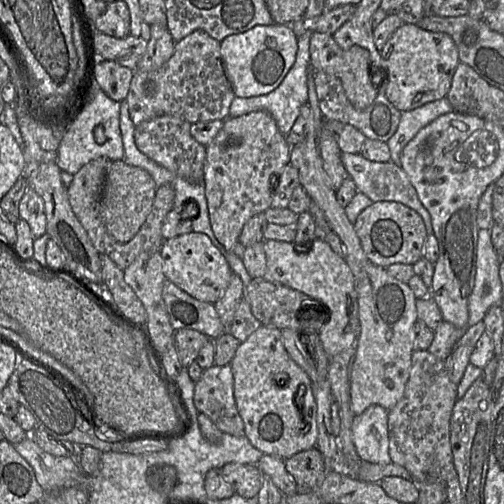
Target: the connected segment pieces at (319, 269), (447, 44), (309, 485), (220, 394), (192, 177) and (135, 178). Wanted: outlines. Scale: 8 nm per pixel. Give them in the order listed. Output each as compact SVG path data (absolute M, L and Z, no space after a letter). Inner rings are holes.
M316 238L306 253L298 253L293 243L265 240L266 272L264 279L279 283L321 302L327 311L327 321L319 338L328 358L357 343L360 333L355 277L345 258L336 254L323 238Z
M405 23L389 38L380 56L387 68L386 98L400 112L411 111L446 97L460 63L458 49L451 36Z
M316 447L290 456L285 460L285 467L293 476L298 491L312 491L326 475L324 457Z
M230 364L205 369L195 383L193 401L198 412L208 416L222 432L245 436L244 422L235 402Z
M159 116L135 126L134 141L140 152L175 175L197 184L203 184L206 147L198 143L190 133L191 123L173 116Z
M115 160L108 164L103 193L102 220L109 234L120 243L127 243L138 233L150 214L157 186L152 176L144 169Z

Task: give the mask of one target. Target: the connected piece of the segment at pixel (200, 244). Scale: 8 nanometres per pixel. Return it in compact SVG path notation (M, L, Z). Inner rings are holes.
M191 232L165 240L159 252L166 280L193 298L214 304L228 287L233 271L226 257L206 234Z

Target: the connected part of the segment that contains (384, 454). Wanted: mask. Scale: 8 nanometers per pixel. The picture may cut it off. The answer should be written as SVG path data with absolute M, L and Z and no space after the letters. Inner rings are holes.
M372 405L354 417L351 437L361 460L383 465L391 463L388 414L389 411L385 408Z

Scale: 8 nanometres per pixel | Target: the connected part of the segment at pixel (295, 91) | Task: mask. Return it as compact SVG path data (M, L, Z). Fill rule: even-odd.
M309 28L301 36L297 37L298 48L295 62L280 85L266 95L250 98L235 97L230 105L229 118L236 118L256 111L266 111L273 117L282 135L286 136L290 132L300 114L302 105L307 103L308 100L307 75L310 56L309 45L312 33L313 31Z

